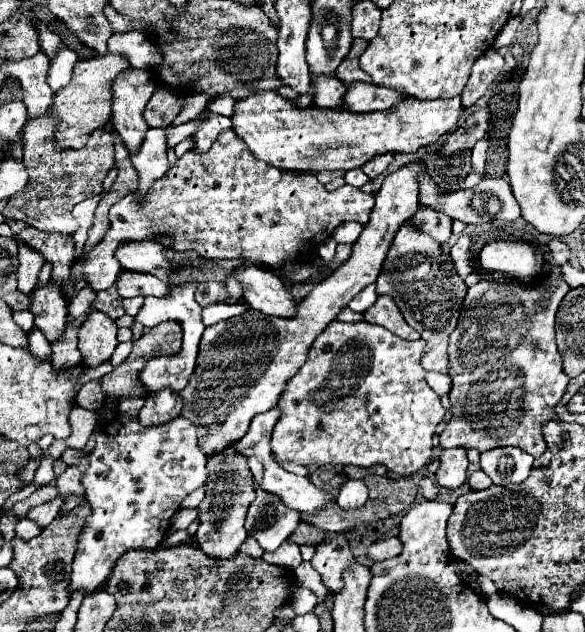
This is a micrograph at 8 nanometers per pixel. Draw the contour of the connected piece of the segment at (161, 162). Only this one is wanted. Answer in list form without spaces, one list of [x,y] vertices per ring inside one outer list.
[[[151,127],[147,129],[147,135],[137,153],[131,153],[131,163],[139,173],[139,195],[145,195],[149,185],[163,177],[169,167],[165,141],[165,129]]]

